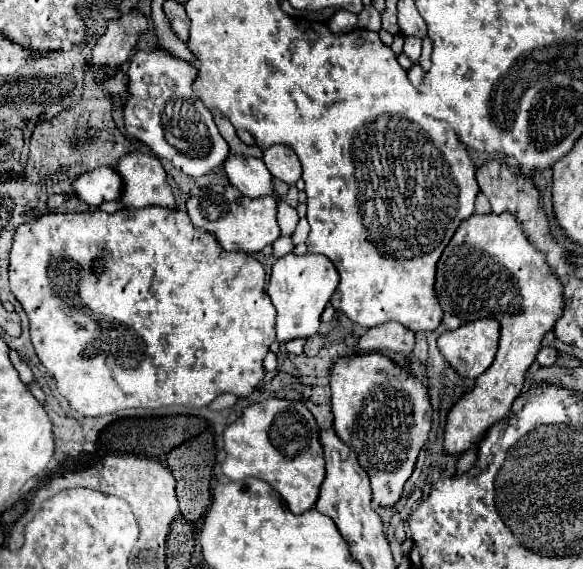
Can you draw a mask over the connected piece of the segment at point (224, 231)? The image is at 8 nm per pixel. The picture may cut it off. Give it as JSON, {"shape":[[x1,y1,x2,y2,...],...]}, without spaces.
{"shape":[[233,185,205,187,205,189,201,189,201,193,189,197,185,207,187,207,187,215,193,223,193,227,213,233,225,251,257,253,263,247,271,245,281,235,277,217,275,217,277,201,271,197,263,197,263,199,245,197]]}

